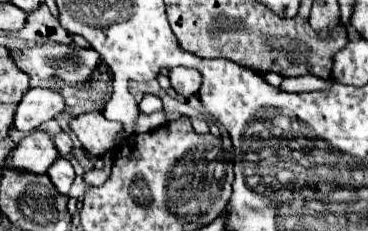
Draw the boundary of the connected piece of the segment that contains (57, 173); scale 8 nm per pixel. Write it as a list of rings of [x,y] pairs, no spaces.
[[[57,159],[57,163],[49,167],[47,175],[59,193],[65,193],[65,195],[69,193],[69,187],[75,179],[75,171],[67,159]]]

